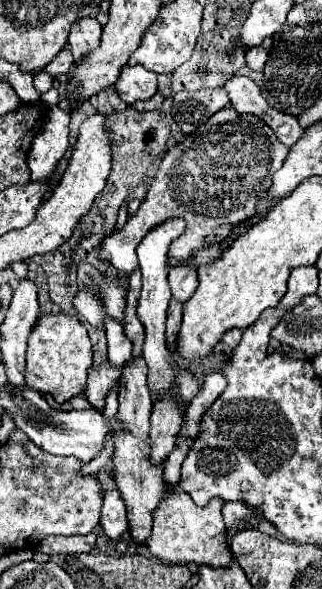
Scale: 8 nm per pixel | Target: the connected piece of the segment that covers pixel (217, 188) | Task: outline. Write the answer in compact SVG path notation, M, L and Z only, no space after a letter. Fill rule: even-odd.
M233 107L221 109L203 127L167 151L145 201L137 213L127 219L123 229L103 239L99 257L115 265L119 275L131 275L139 265L135 247L141 243L143 235L147 235L151 227L173 217L183 217L187 229L169 247L171 265L187 259L191 251L209 241L221 241L229 225L241 223L255 213L259 195L271 185L271 177L283 165L287 151L289 147L279 143L271 127L259 117L241 115Z

